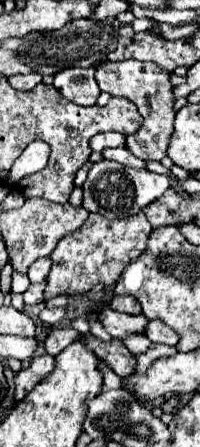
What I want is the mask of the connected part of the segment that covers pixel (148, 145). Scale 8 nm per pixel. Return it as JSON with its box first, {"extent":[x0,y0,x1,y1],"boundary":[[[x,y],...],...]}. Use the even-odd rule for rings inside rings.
{"extent":[95,59,175,161],"boundary":[[[129,59],[129,61],[121,61],[121,63],[103,61],[103,63],[99,63],[95,75],[97,75],[95,79],[97,79],[101,91],[111,93],[113,97],[125,97],[125,99],[133,101],[143,117],[141,129],[127,137],[127,149],[143,161],[161,161],[167,155],[167,145],[173,135],[173,119],[175,119],[173,85],[169,83],[171,73],[165,69],[157,69],[157,65],[153,65],[153,63],[141,63],[141,61]]]}

